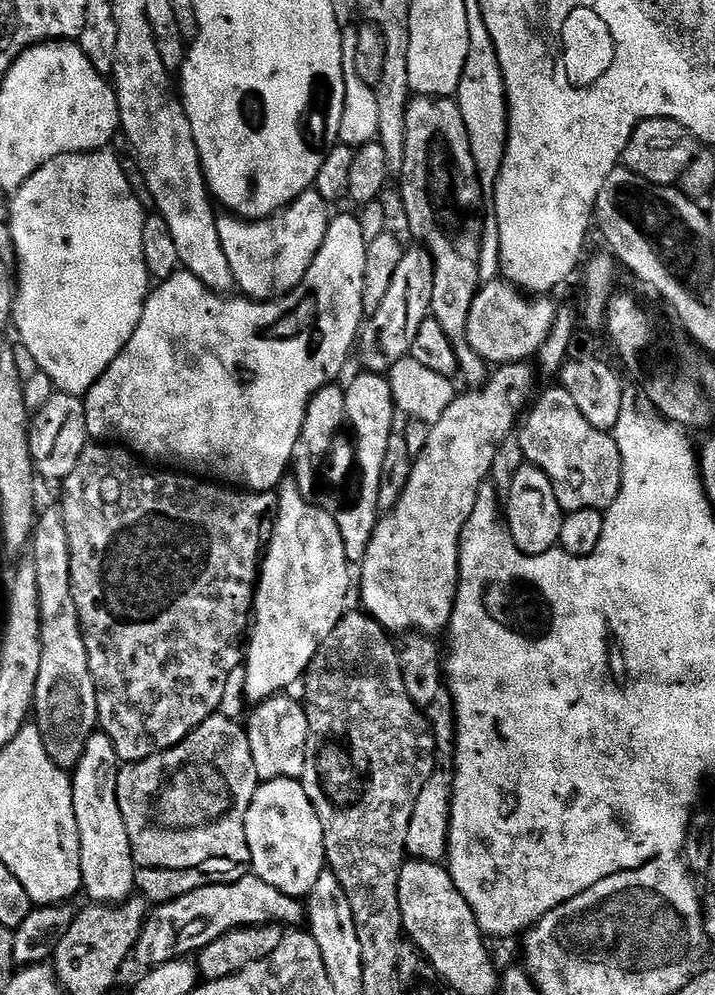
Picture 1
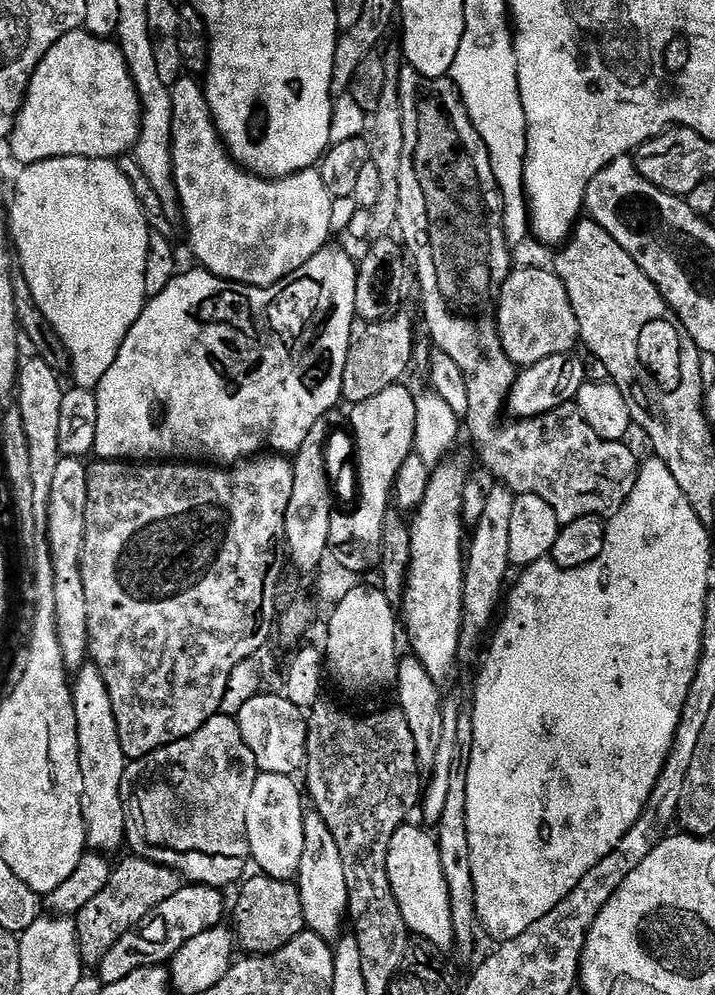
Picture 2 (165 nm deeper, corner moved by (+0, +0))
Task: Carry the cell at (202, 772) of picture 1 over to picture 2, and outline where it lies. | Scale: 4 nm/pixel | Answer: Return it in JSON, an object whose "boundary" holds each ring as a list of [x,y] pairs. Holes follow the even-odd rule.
{"boundary":[[[217,714],[211,716],[201,728],[194,734],[190,734],[185,740],[174,742],[165,748],[159,748],[142,757],[141,760],[131,761],[124,769],[122,786],[120,787],[120,797],[124,803],[124,831],[127,843],[132,844],[131,855],[141,856],[144,860],[149,860],[155,864],[166,866],[172,872],[177,872],[185,881],[193,884],[204,884],[207,888],[227,889],[227,884],[235,885],[245,879],[250,868],[250,842],[248,841],[248,831],[246,830],[246,810],[250,807],[250,794],[254,794],[254,782],[258,775],[258,769],[254,762],[254,754],[250,754],[250,746],[246,746],[246,738],[242,738],[242,730],[237,726],[235,719],[230,716]]]}

